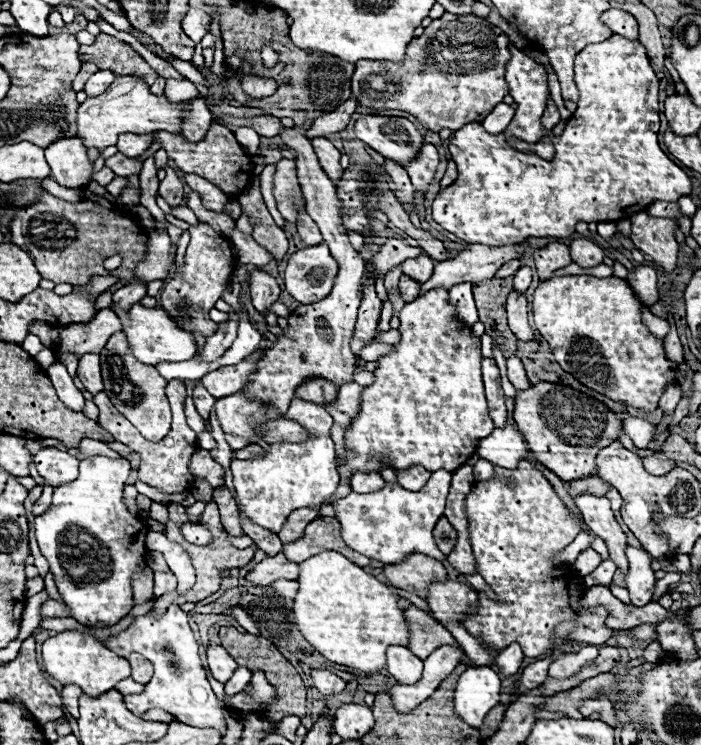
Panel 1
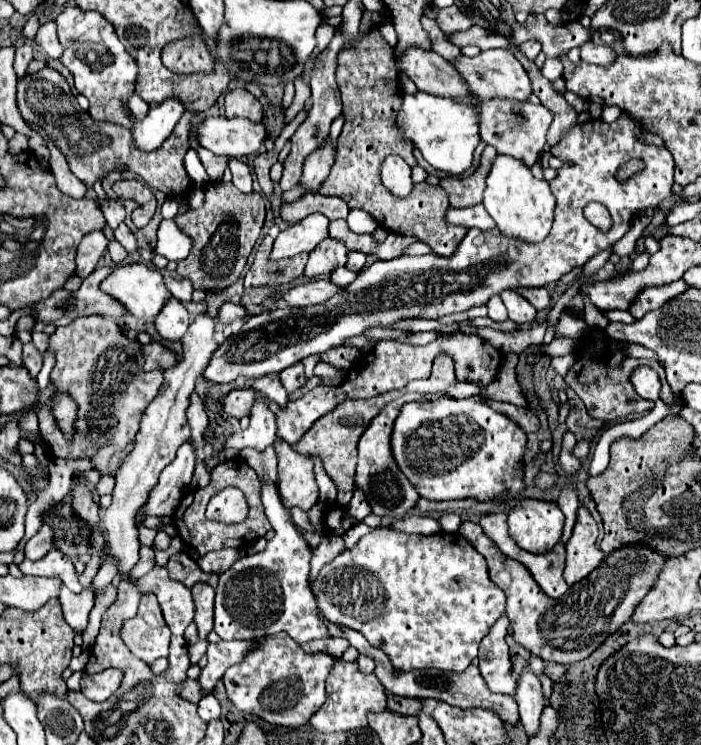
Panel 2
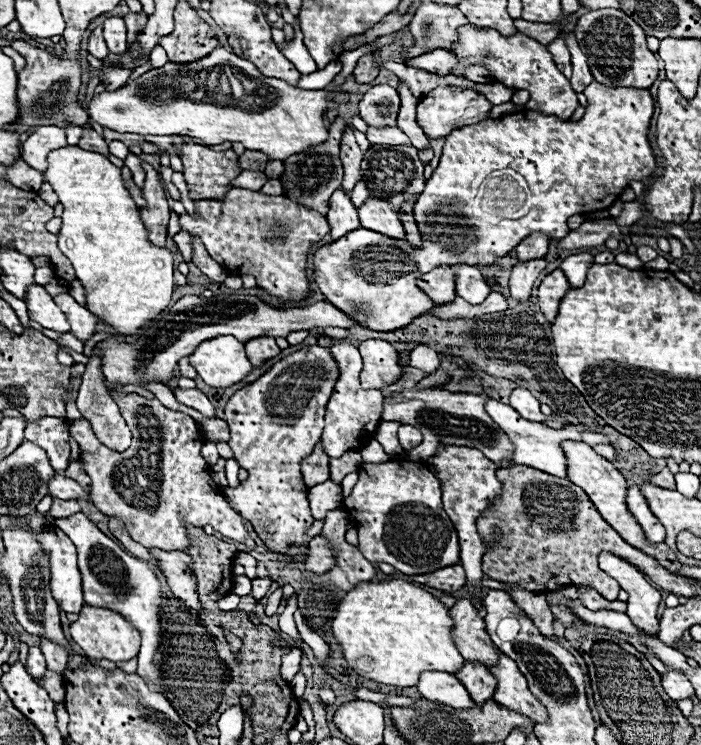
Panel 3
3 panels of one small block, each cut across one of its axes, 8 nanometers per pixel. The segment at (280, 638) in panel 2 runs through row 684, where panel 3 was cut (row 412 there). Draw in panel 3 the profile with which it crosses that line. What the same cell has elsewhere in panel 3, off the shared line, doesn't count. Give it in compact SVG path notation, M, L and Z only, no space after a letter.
M308 346L274 364L254 384L238 390L224 408L230 426L228 444L238 464L250 472L248 480L240 482L238 488L226 488L224 496L252 524L254 532L270 550L284 554L290 546L298 546L300 552L290 562L306 562L308 558L308 542L304 536L314 518L310 514L300 464L322 438L324 410L336 380L338 366L330 350Z

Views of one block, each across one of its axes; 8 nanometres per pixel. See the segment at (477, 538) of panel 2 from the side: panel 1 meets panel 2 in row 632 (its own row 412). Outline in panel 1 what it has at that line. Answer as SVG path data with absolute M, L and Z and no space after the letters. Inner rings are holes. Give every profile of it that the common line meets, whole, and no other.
M540 382L516 394L514 400L514 420L524 434L530 452L548 470L558 474L564 482L582 480L588 476L598 476L596 456L602 448L610 446L622 432L622 420L616 418L604 404L586 394L580 394L562 384ZM576 444L576 446L574 446ZM596 444L596 446L580 446Z

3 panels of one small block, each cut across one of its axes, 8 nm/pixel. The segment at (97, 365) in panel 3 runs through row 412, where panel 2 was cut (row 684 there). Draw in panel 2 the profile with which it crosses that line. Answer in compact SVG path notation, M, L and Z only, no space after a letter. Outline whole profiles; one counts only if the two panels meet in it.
M116 668L104 670L104 672L94 674L94 676L84 674L82 692L92 702L106 702L118 690L118 686L122 682L122 676L124 676L122 670L116 670Z

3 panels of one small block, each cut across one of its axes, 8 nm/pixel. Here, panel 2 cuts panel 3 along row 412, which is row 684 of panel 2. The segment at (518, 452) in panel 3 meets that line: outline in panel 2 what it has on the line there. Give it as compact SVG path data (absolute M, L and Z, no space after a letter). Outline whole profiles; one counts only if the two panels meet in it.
M502 616L490 628L488 636L482 640L478 660L480 660L480 672L486 678L490 690L514 696L516 686L518 686L518 678L512 676L510 650L504 640L506 632L508 632L508 618Z

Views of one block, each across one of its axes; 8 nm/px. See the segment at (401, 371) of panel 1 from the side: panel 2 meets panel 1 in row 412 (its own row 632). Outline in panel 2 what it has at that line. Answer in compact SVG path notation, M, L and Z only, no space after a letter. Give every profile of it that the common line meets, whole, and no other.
M382 526L362 536L354 548L344 550L328 562L312 582L312 592L328 622L364 634L370 646L386 652L398 670L466 670L476 658L482 638L506 608L504 592L488 578L486 560L464 536L448 532L422 536Z

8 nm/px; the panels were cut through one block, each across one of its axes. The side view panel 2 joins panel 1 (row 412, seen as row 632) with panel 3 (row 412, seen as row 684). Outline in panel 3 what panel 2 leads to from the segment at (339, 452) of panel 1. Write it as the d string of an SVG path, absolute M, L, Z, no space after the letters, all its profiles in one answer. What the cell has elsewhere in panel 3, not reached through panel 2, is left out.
M402 390L386 398L382 420L406 422L416 426L424 440L420 446L414 448L414 454L408 454L412 462L426 462L434 450L442 444L456 444L456 446L470 446L480 450L486 458L490 458L500 468L514 466L512 454L514 444L498 428L498 424L486 412L486 400L482 394L462 394L462 392L448 392L448 390Z

